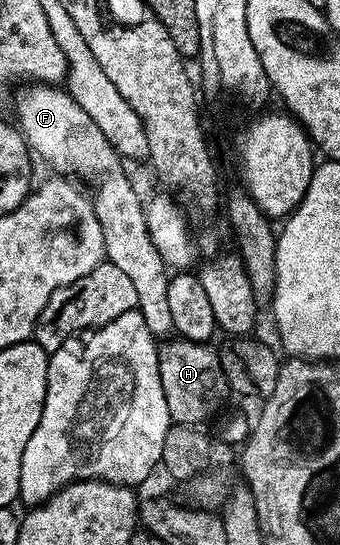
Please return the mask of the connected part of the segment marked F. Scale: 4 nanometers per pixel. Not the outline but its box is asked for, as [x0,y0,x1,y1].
[16,84,174,340]

